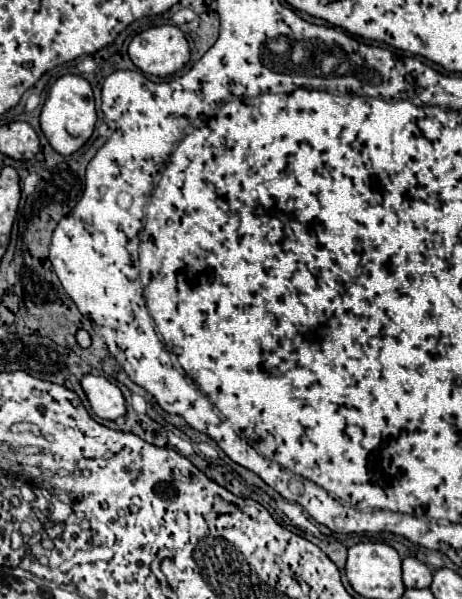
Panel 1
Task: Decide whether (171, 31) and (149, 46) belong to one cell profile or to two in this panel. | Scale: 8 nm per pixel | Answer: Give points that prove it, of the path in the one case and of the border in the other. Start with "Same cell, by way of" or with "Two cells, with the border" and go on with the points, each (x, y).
Same cell, by way of (162, 36), (152, 49)

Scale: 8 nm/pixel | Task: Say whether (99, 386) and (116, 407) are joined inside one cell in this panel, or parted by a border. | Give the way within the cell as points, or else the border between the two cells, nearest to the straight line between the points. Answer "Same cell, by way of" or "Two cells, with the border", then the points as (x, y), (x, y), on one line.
Same cell, by way of (99, 397), (114, 410)

